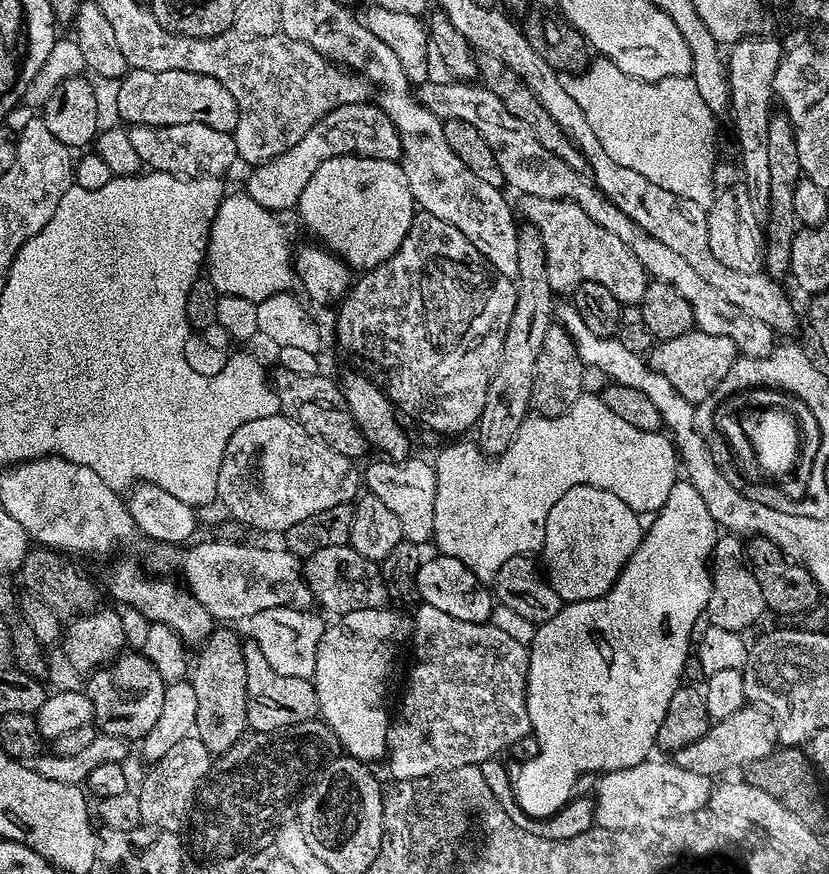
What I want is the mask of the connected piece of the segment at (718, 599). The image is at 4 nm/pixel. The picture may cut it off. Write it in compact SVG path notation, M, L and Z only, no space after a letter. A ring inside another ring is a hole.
M724 534L717 539L716 545L712 548L710 575L712 597L706 609L706 620L709 625L744 634L751 624L758 623L763 616L766 616L762 590L756 581L756 573L749 565L746 544L741 537L735 534Z

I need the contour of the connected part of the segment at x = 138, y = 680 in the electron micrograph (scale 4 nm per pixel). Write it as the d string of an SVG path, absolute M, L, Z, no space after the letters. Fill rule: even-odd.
M125 650L103 668L96 669L86 680L86 691L92 703L92 719L101 733L127 742L143 741L150 734L154 722L162 714L165 682L162 674L143 654Z

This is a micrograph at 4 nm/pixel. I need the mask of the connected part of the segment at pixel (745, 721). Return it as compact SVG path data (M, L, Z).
M745 706L730 714L730 718L715 721L698 742L690 742L690 746L682 746L674 754L676 767L690 770L692 776L716 778L719 772L728 772L731 768L747 766L755 760L766 758L774 750L777 743L776 733L767 712L756 706Z

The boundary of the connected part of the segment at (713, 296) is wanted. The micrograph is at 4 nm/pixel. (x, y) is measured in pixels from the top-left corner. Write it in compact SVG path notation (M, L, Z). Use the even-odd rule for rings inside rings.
M429 82L419 85L421 104L428 107L442 122L455 119L470 122L470 126L474 126L474 130L478 130L478 134L486 138L486 146L490 146L494 162L498 162L498 167L502 169L502 178L509 189L517 188L524 196L573 200L575 204L582 206L582 210L586 210L586 214L590 214L590 218L594 218L594 222L598 222L598 226L622 238L624 245L632 251L634 258L638 258L652 280L661 280L669 288L678 290L678 294L682 294L686 302L690 302L696 318L695 327L699 331L730 338L741 356L762 358L772 353L778 344L778 336L770 326L766 326L766 322L746 314L746 310L734 306L734 302L718 294L718 290L714 290L714 286L710 286L710 282L706 282L706 278L702 278L702 274L698 274L698 270L694 270L694 266L690 266L690 262L686 262L682 254L670 250L670 246L658 242L658 238L646 234L646 230L626 218L626 214L622 214L622 210L618 210L618 206L614 206L614 202L610 202L606 194L602 194L602 190L585 173L576 172L566 166L562 158L550 154L550 150L546 150L546 146L538 142L534 130L530 130L530 126L526 126L522 118L514 118L514 114L510 114L510 110L506 110L506 106L498 102L498 94L476 82L448 83L452 84Z

